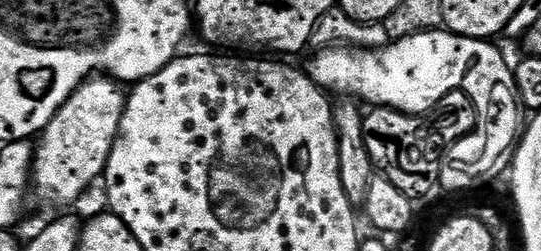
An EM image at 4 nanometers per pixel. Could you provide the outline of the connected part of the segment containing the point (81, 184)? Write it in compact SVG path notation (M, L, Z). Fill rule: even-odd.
M95 75L90 79L83 82L83 84L77 87L77 91L73 91L73 95L68 101L64 103L62 107L57 111L57 115L53 115L53 119L50 123L43 128L42 133L37 138L37 144L33 149L33 193L40 197L43 201L75 201L87 188L90 187L94 181L98 182L102 178L103 172L107 169L107 160L109 155L113 151L113 143L115 142L115 136L117 131L121 127L121 115L123 114L123 107L125 104L125 93L122 89L120 82L106 76L106 75Z

